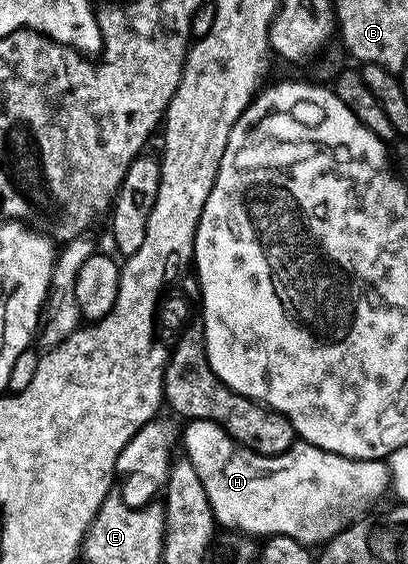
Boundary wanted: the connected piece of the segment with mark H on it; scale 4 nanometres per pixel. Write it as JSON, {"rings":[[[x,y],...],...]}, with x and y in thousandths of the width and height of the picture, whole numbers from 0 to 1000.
{"rings":[[[468,743],[441,775],[451,812],[471,817],[500,874],[510,874],[525,926],[537,936],[561,938],[615,952],[703,949],[752,966],[797,966],[816,949],[831,949],[853,926],[848,906],[868,906],[895,892],[917,892],[956,871],[961,837],[953,819],[931,814],[865,814],[784,796],[762,785],[725,782],[684,807],[640,807],[576,785],[537,750],[507,743]]]}

